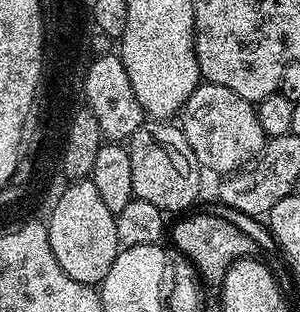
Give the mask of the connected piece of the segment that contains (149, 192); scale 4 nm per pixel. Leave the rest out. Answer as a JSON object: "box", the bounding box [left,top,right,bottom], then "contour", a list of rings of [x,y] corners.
{"box":[126,119,202,215],"contour":[[[145,119],[138,131],[134,131],[134,135],[128,138],[126,148],[130,155],[130,168],[134,170],[133,197],[154,203],[154,207],[166,215],[180,215],[195,206],[192,204],[200,197],[202,166],[190,143],[186,143],[186,135],[179,124],[171,120]]]}

